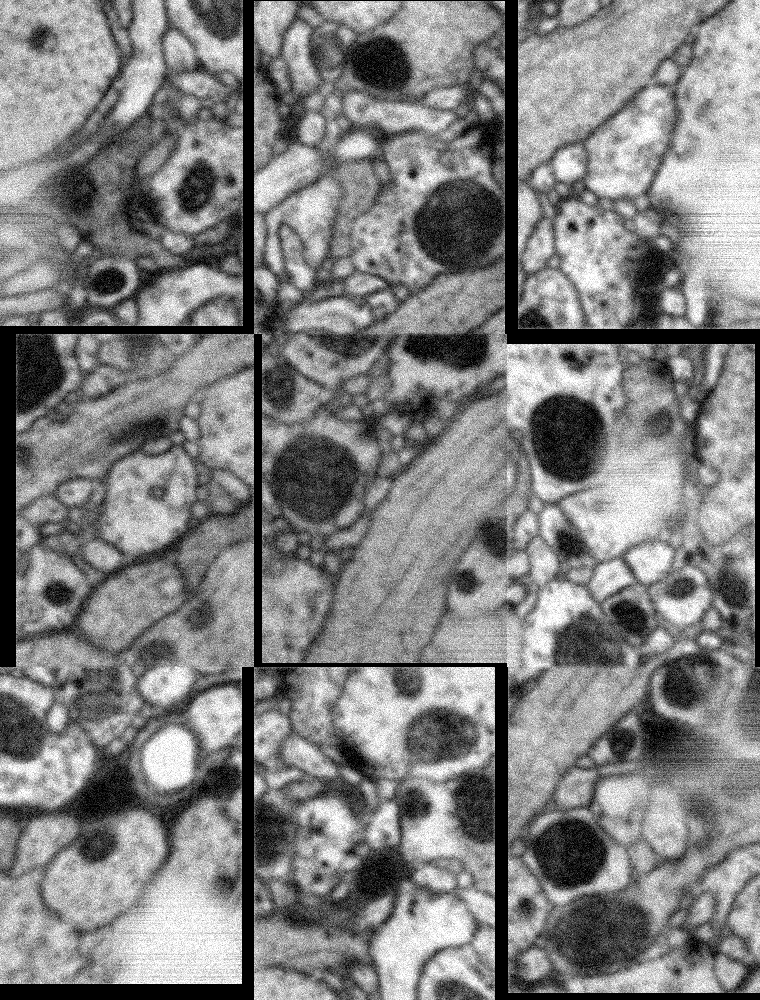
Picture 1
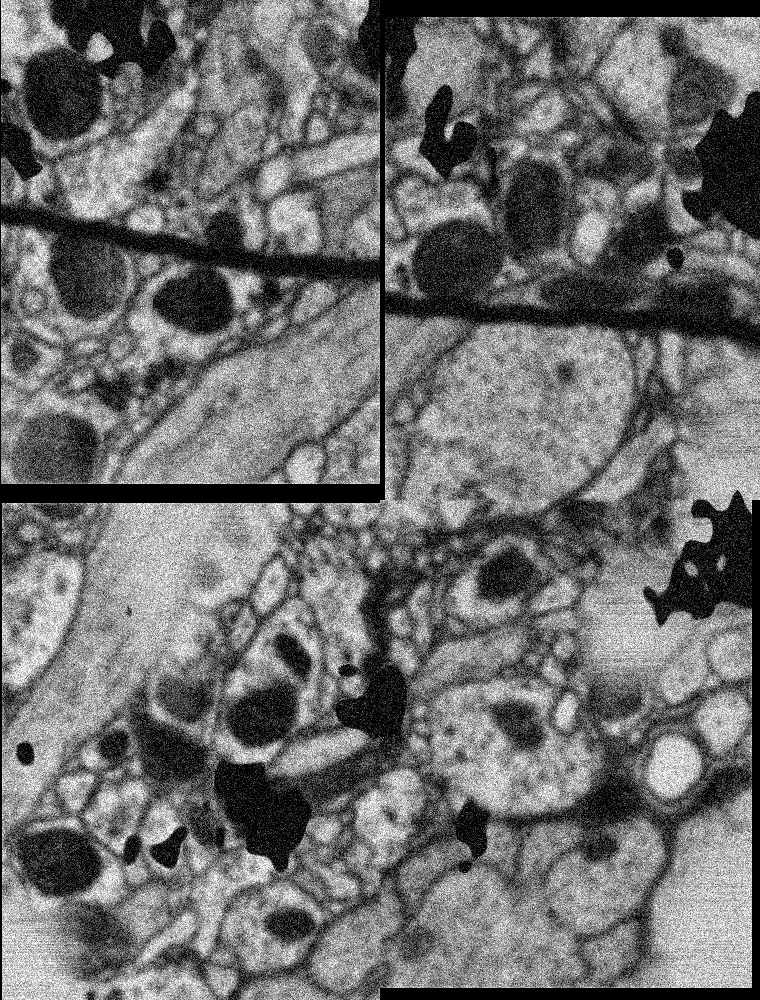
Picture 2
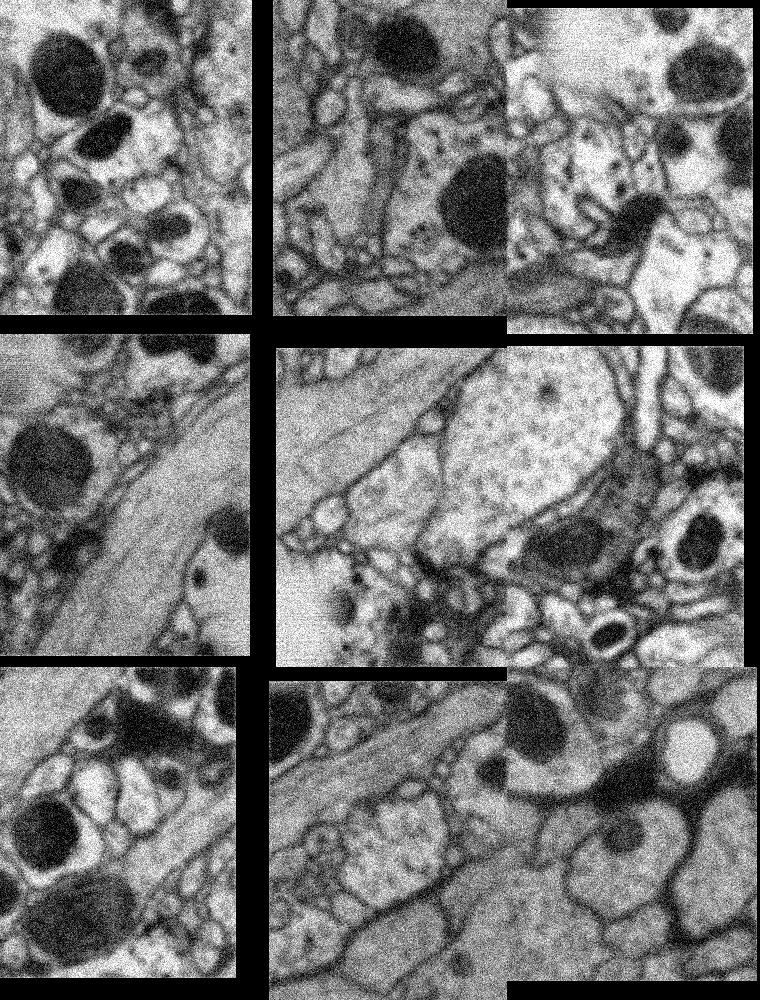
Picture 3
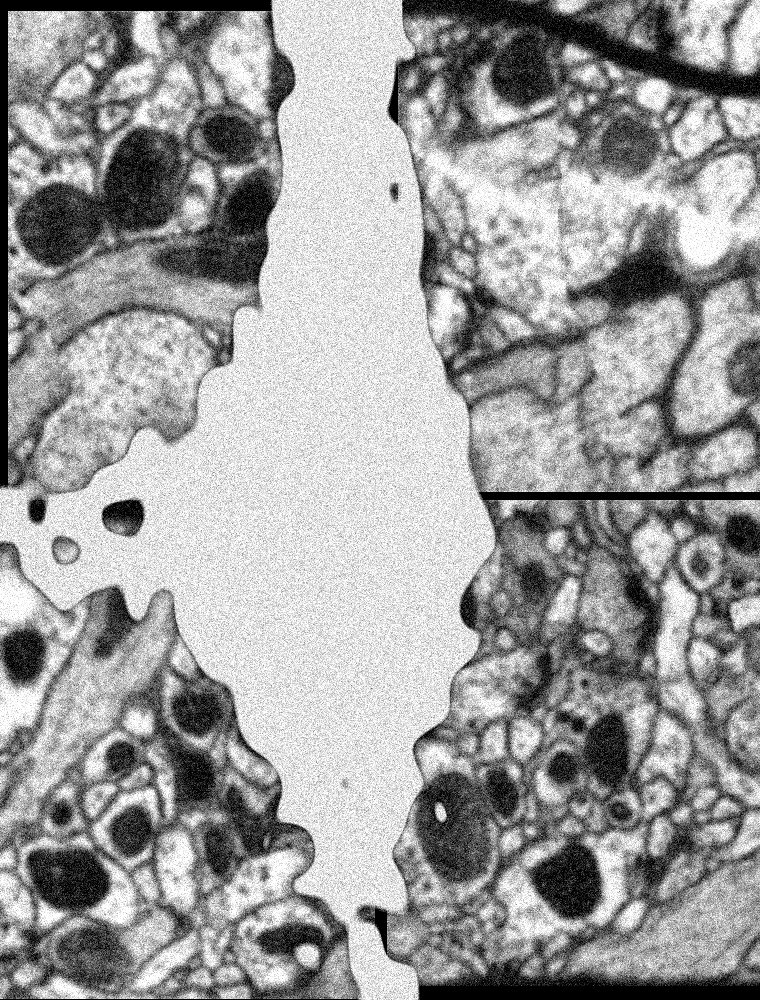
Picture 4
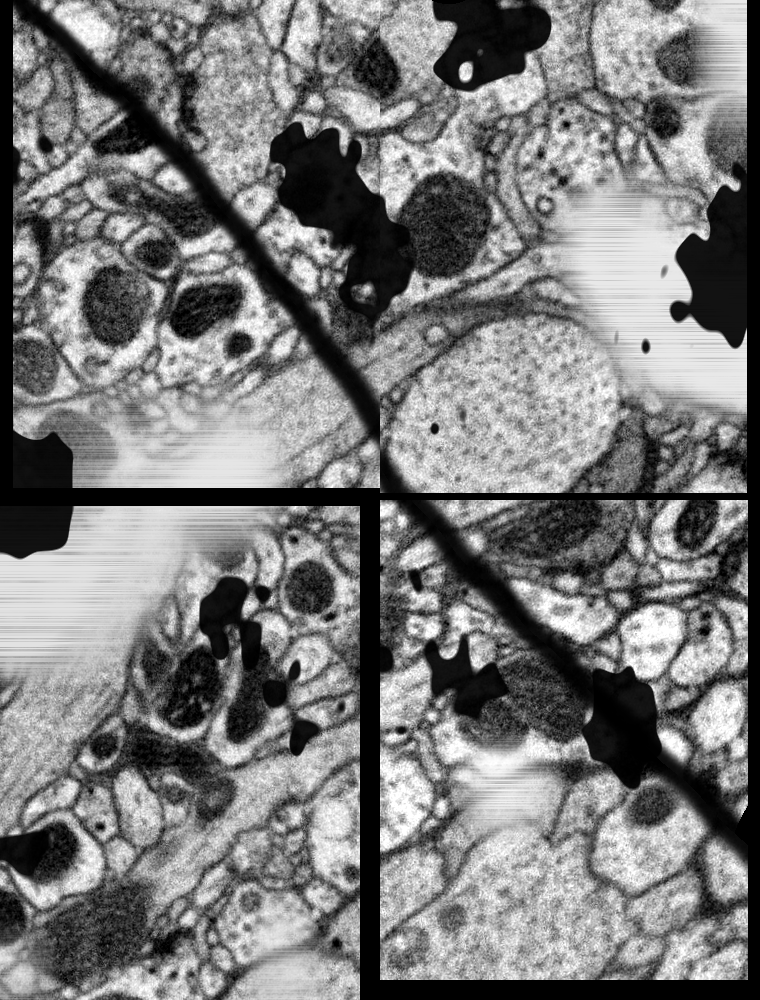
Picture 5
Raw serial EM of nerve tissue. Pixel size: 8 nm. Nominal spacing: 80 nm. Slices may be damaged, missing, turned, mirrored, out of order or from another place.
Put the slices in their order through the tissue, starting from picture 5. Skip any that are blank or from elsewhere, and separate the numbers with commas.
5, 3, 1, 2, 4

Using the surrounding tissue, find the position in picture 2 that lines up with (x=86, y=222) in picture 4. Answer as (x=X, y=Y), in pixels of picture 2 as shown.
(x=478, y=258)

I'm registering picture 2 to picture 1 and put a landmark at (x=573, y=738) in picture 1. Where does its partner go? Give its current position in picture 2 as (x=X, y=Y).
(x=68, y=742)

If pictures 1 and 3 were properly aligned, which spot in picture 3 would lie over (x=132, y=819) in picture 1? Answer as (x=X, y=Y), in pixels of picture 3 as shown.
(x=646, y=815)

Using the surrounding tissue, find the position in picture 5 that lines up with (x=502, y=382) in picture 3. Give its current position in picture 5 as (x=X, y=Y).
(x=441, y=381)

